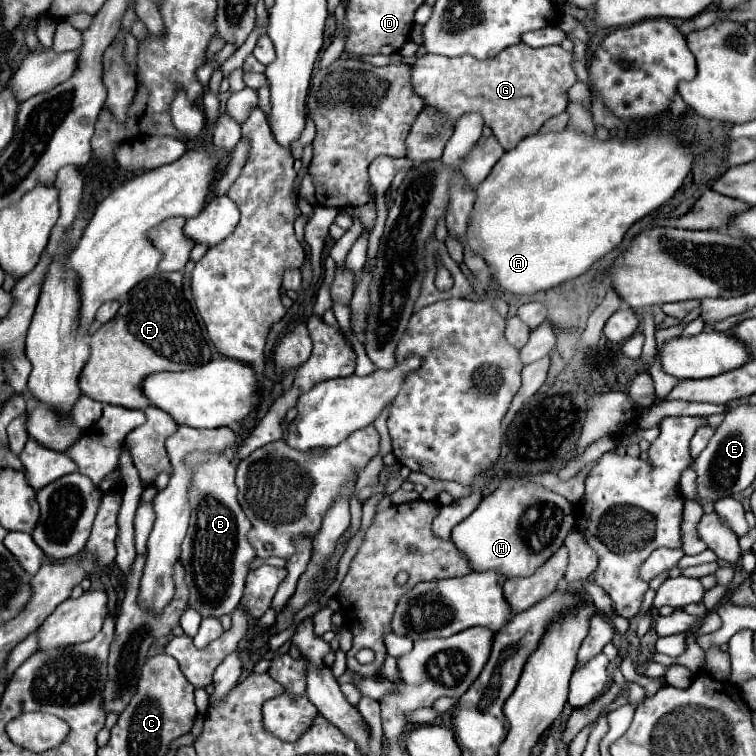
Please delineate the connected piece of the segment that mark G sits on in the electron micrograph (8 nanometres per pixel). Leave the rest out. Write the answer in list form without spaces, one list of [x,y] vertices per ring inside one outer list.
[[[524,43],[512,45],[510,49],[504,49],[500,55],[492,59],[476,59],[472,55],[462,57],[444,57],[444,55],[422,55],[412,65],[412,87],[418,97],[424,99],[424,107],[432,107],[438,113],[442,113],[452,125],[466,115],[466,113],[480,113],[484,119],[484,125],[488,125],[494,131],[494,137],[500,141],[500,145],[510,151],[522,137],[536,133],[550,117],[560,115],[566,111],[568,101],[566,93],[576,83],[576,73],[572,67],[572,51],[564,51],[560,45],[550,47],[528,47]]]

